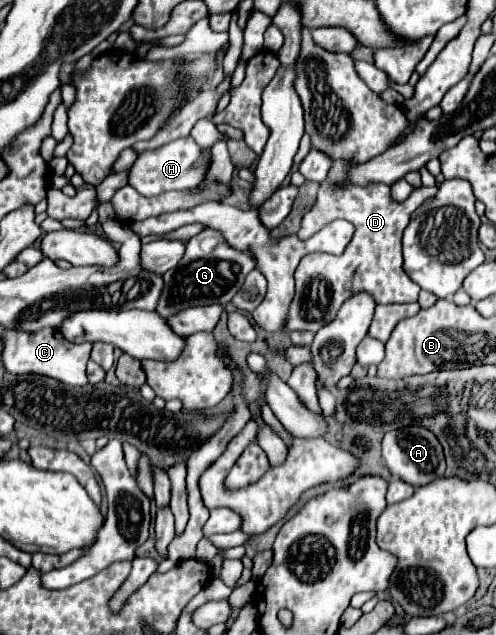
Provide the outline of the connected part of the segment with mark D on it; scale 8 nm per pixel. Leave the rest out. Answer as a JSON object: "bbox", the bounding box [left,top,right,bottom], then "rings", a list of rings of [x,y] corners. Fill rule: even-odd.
{"bbox":[281,160,437,332],"rings":[[[333,160],[327,178],[321,182],[317,200],[309,212],[303,214],[299,232],[317,232],[325,224],[345,218],[355,224],[355,236],[347,244],[345,252],[339,256],[313,252],[301,258],[295,272],[295,296],[291,300],[285,326],[281,332],[295,330],[311,330],[317,332],[325,324],[329,324],[343,300],[347,300],[353,292],[367,290],[375,296],[377,304],[401,304],[401,302],[417,302],[419,286],[409,280],[403,270],[401,256],[401,234],[409,224],[411,214],[431,196],[435,196],[437,186],[433,188],[417,188],[407,200],[395,202],[391,198],[391,186],[383,182],[373,182],[367,186],[355,186],[347,182],[347,172],[353,166],[351,160]]]}

